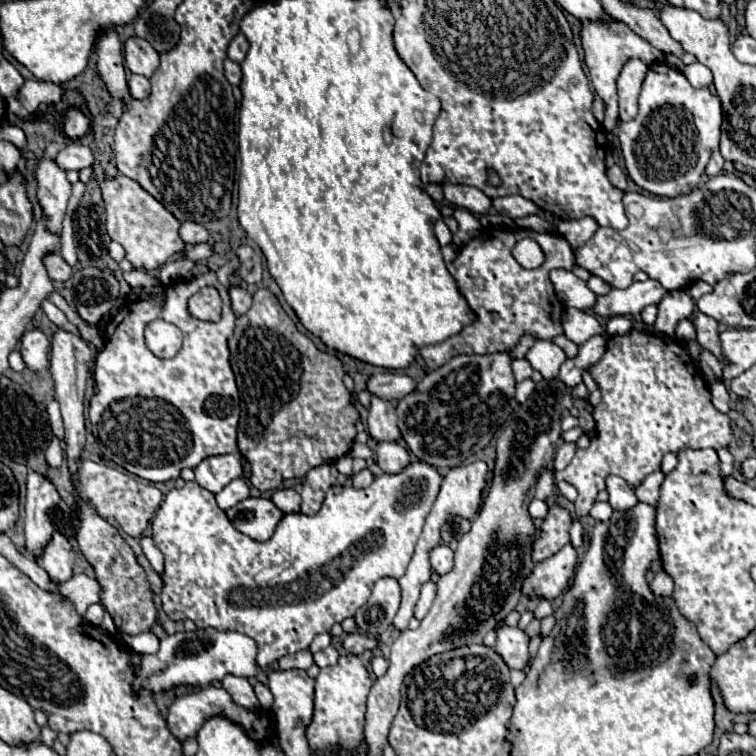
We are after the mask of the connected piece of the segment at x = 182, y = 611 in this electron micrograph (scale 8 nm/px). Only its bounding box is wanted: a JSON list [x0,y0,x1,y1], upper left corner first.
[151,459,443,667]

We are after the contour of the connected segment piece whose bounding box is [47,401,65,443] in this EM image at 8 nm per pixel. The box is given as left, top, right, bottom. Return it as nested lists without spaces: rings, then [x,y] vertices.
[[[53,401],[53,403],[49,403],[49,423],[51,423],[51,431],[53,431],[53,435],[63,443],[63,419],[61,419],[61,411],[59,411],[59,405],[57,405],[57,401]]]

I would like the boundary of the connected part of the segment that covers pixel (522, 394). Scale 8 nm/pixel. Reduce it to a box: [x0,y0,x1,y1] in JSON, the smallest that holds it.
[515,379,536,404]

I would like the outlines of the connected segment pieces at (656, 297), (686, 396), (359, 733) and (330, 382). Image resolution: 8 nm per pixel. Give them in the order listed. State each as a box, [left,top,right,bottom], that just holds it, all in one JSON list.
[[593,279,667,317],[555,329,733,517],[307,655,373,751],[229,289,361,491]]

